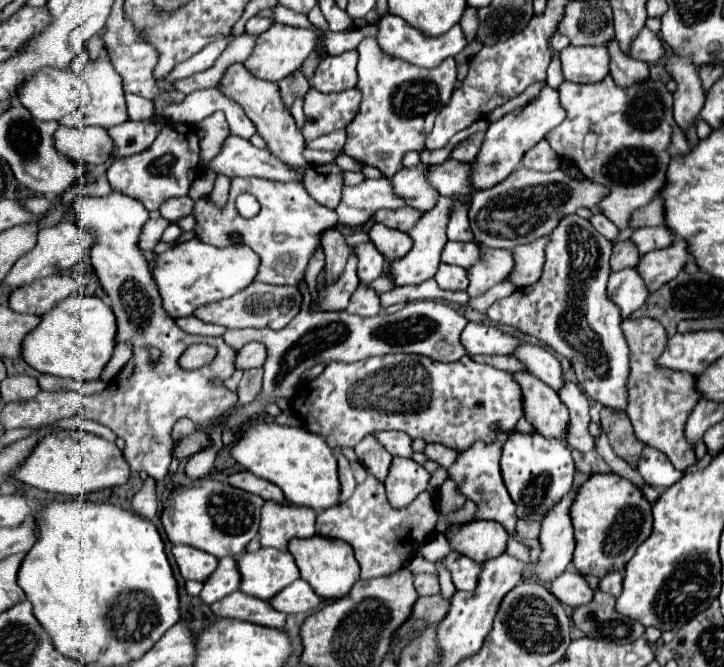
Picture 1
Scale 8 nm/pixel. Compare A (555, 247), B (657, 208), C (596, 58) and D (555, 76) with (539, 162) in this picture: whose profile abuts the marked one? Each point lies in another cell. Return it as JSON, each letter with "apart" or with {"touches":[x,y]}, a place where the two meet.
{"A":"apart","B":"apart","C":"apart","D":"apart"}

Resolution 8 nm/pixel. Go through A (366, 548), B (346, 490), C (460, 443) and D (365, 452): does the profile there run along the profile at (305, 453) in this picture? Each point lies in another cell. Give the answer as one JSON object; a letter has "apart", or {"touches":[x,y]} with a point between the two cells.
{"A":{"touches":[330,507]},"B":{"touches":[338,477]},"C":{"touches":[322,436]},"D":"apart"}

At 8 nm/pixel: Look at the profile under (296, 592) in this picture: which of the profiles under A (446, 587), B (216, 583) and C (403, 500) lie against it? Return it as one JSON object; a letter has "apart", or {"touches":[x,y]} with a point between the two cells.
{"A":"apart","B":"apart","C":"apart"}

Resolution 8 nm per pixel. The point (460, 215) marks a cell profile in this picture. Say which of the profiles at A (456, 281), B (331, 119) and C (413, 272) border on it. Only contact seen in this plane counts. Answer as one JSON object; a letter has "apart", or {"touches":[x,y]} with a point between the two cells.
{"A":"apart","B":"apart","C":{"touches":[448,219]}}

